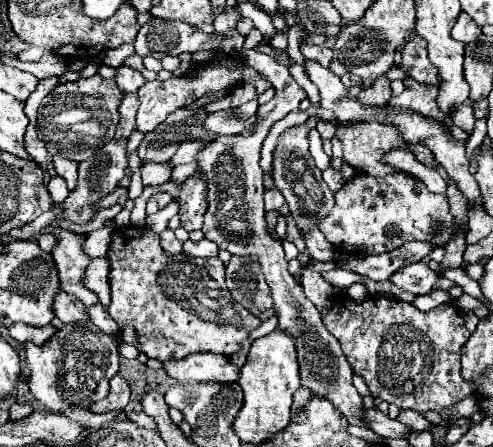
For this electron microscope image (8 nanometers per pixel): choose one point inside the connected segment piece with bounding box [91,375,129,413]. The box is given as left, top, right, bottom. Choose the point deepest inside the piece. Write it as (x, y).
(118, 397)

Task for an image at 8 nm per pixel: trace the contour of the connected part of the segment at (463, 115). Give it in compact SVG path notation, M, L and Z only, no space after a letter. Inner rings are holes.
M461 105L457 107L457 111L453 111L453 123L457 127L461 127L467 133L473 133L473 125L475 125L475 117L473 117L473 107L471 105Z

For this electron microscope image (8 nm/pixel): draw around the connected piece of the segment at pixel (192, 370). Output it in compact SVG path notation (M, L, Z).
M193 353L183 359L169 359L163 363L169 377L179 383L201 383L201 381L221 381L235 383L239 369L229 363L227 357L217 353Z

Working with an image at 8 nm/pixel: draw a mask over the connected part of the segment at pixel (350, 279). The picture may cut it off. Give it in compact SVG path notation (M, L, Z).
M345 269L323 271L321 277L323 277L329 285L333 285L333 287L341 287L341 289L347 289L347 287L353 285L353 283L363 283L361 277L359 277L357 273L353 273L353 271L345 271Z

